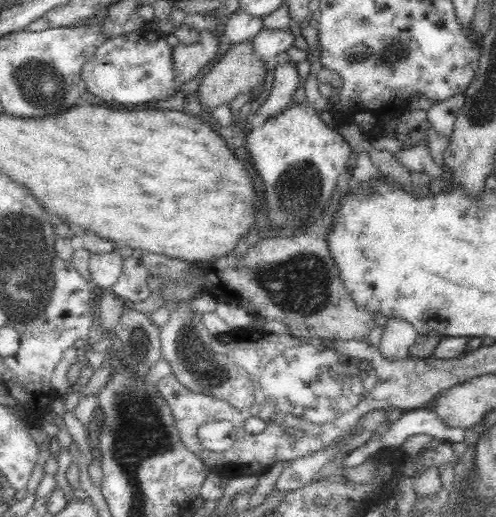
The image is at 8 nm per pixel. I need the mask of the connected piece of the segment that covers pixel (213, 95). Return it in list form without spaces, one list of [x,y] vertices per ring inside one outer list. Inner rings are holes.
[[[252,39],[241,41],[234,45],[226,45],[219,61],[214,63],[199,83],[199,100],[203,109],[212,111],[215,107],[230,104],[236,96],[248,95],[254,88],[259,88],[265,77],[265,61],[263,61],[253,49]]]

